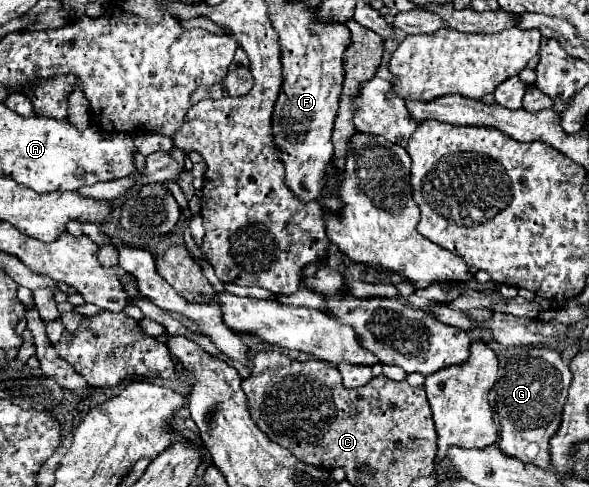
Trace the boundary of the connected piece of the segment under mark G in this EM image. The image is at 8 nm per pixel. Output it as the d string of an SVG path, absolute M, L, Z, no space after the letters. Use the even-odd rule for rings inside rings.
M494 344L494 350L500 358L500 374L496 382L498 396L494 408L500 422L500 448L504 450L504 454L510 454L522 462L530 462L542 470L548 470L548 440L554 434L554 430L558 430L562 406L566 402L572 378L568 362L562 360L554 348L544 346L504 348L500 344Z

